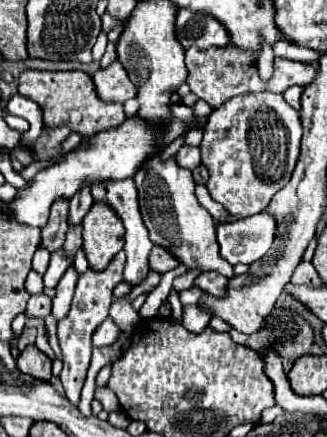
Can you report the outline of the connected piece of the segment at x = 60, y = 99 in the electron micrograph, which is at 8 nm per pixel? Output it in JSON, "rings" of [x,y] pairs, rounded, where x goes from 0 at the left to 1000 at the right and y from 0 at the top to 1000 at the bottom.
{"rings":[[[73,162],[55,181],[55,213],[110,231],[147,291],[208,286],[220,300],[275,314],[300,300],[379,281],[385,263],[367,236],[318,236],[294,217],[281,176],[257,162]]]}

